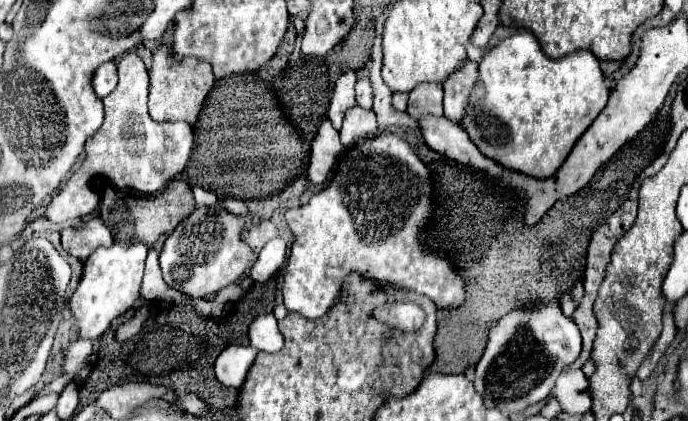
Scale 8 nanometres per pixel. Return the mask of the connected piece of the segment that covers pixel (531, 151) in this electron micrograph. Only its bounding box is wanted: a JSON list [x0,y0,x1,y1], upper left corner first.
[460,29,608,179]

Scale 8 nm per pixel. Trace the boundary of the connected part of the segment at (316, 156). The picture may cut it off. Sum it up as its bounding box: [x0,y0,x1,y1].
[308,119,346,185]

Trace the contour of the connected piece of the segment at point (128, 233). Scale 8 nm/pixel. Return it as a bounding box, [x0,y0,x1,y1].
[100,179,194,245]

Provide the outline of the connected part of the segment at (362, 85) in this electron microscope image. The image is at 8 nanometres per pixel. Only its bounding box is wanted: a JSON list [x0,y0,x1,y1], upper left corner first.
[356,77,372,109]

